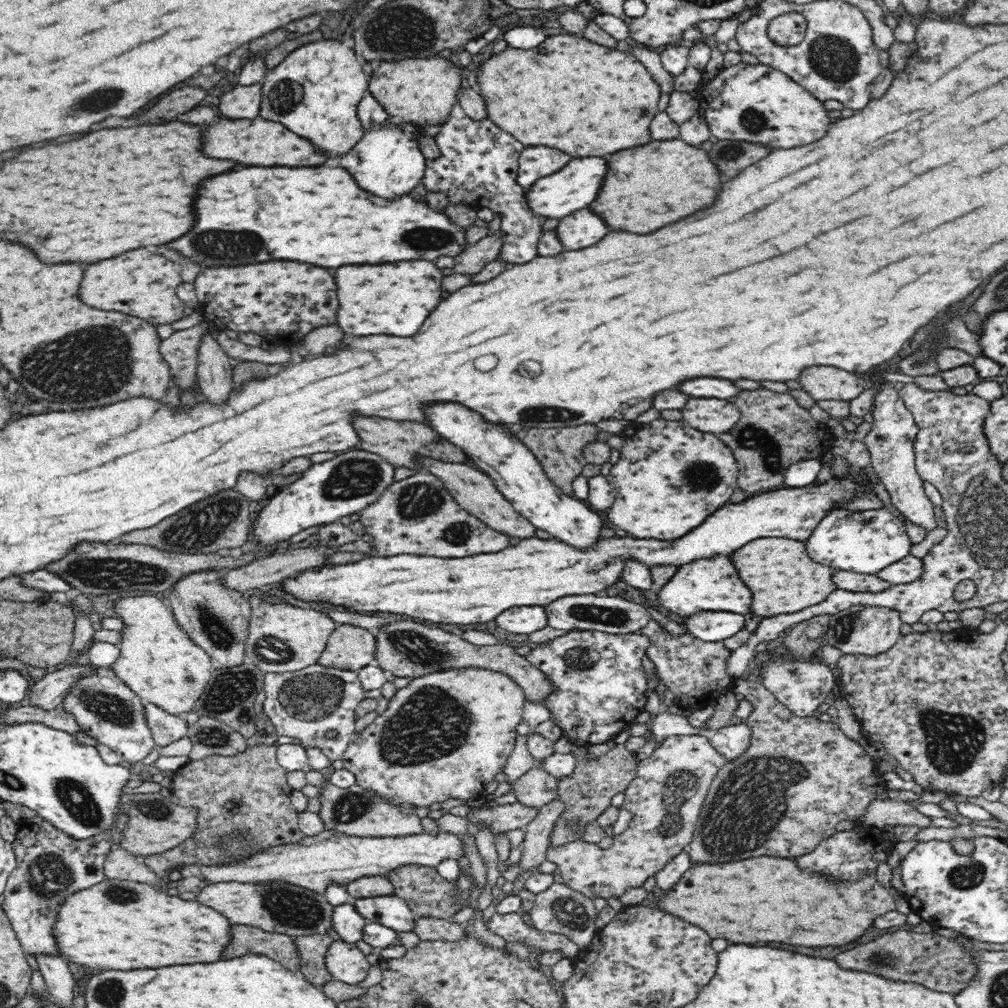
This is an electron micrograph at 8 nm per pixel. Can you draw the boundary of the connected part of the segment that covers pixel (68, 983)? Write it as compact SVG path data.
M40 953L34 958L45 981L48 1001L62 1007L71 1004L75 979L70 973L68 962L58 954Z

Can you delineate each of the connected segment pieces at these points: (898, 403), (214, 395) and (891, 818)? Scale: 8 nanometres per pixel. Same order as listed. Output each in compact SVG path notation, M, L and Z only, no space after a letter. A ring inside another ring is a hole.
M871 383L870 389L874 392L874 406L869 415L871 431L862 440L871 454L870 465L888 490L892 504L909 522L923 528L928 534L938 528L938 524L934 517L934 505L924 493L924 481L916 472L913 440L918 427L912 413L900 399L894 383Z
M209 334L198 348L197 384L199 396L206 396L206 402L214 406L222 406L228 402L232 394L231 358L224 354L218 342Z
M874 797L868 802L860 822L865 826L887 827L902 826L903 824L929 827L928 817L916 812L914 808L907 806L904 802L890 799Z

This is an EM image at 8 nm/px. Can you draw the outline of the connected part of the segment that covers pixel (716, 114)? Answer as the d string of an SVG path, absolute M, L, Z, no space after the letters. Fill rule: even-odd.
M740 62L730 67L723 67L713 80L695 91L695 95L700 102L700 114L708 124L711 135L716 136L718 140L739 140L772 150L798 148L824 138L832 123L828 117L828 110L822 102L785 74L764 67L762 64L748 66Z

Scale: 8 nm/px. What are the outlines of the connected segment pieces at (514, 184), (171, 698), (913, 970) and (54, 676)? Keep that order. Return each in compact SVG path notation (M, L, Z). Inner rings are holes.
M468 115L451 117L438 127L434 140L439 155L425 160L421 178L427 192L441 192L448 204L471 206L474 209L488 208L500 216L499 239L503 242L496 257L499 271L535 260L537 246L542 236L542 216L530 212L523 196L524 187L517 181L519 156L524 145L514 140L510 134L496 128L488 118L474 120ZM504 263L504 265L500 265Z
M133 595L117 598L112 604L113 617L122 622L118 630L119 655L114 664L107 666L118 680L131 688L142 700L158 705L166 712L184 714L194 708L198 696L202 694L213 670L208 653L196 644L188 633L178 624L173 610L166 600L160 600L154 595Z
M908 930L886 932L884 936L860 944L840 954L838 964L842 964L844 968L868 970L894 980L904 978L904 982L918 982L926 988L952 995L963 989L975 973L967 952L963 952L961 946L957 946L949 938L936 933L918 934Z
M76 661L63 663L58 669L44 675L40 681L33 683L30 692L30 704L40 706L44 709L52 710L64 702L64 698L68 696L68 692L78 684L78 680L90 678L96 674L99 666L95 664L80 664Z

